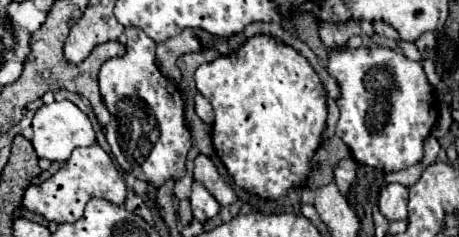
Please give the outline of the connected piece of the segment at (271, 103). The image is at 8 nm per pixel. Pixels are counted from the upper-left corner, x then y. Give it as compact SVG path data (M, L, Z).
M254 36L240 46L238 52L202 64L196 70L196 86L214 108L212 144L238 188L256 194L262 200L278 200L286 196L290 188L306 186L310 172L318 168L318 164L310 160L322 146L328 106L326 88L304 56L272 36Z

